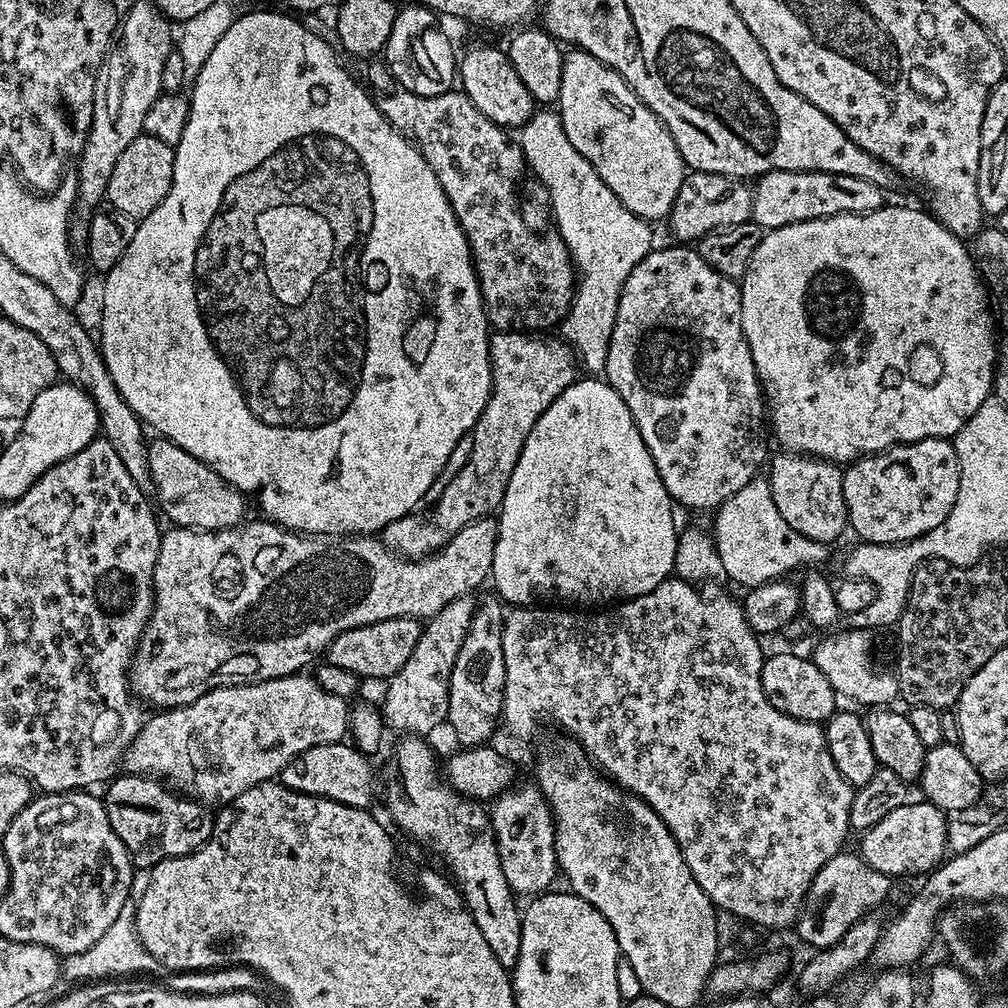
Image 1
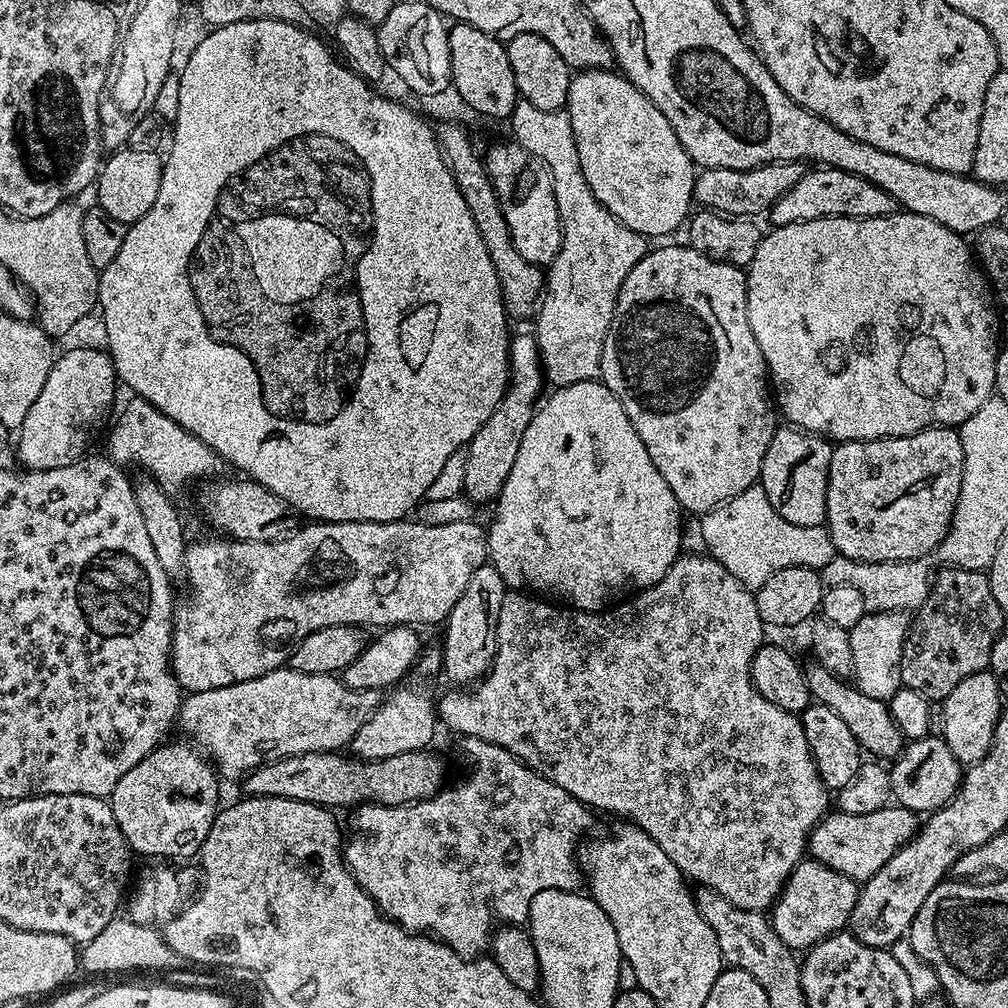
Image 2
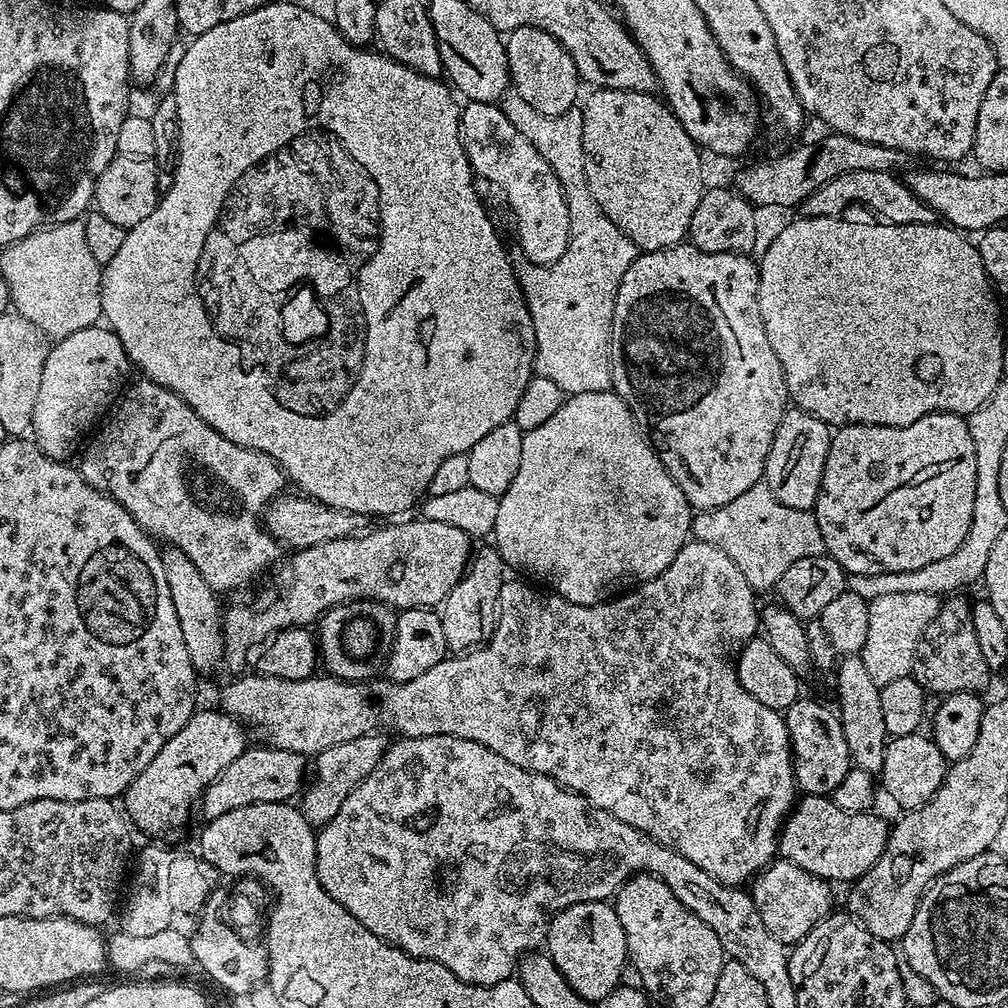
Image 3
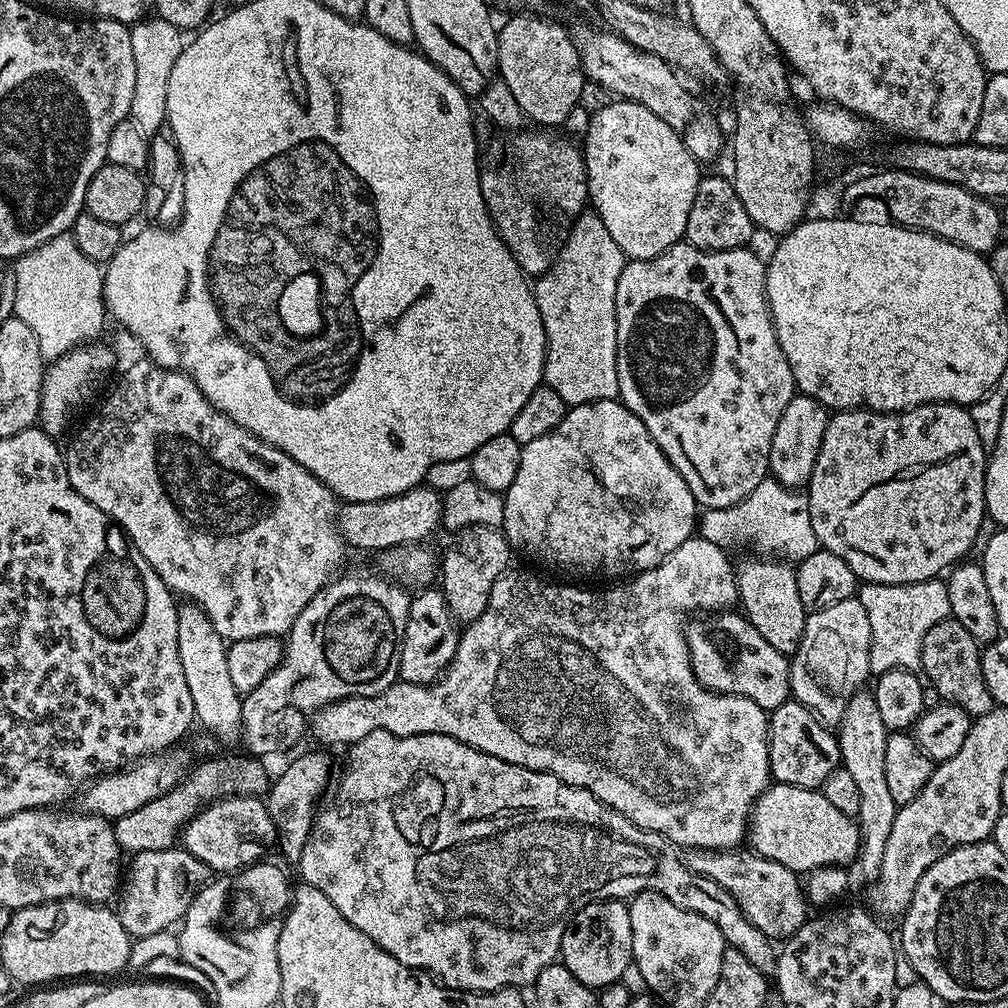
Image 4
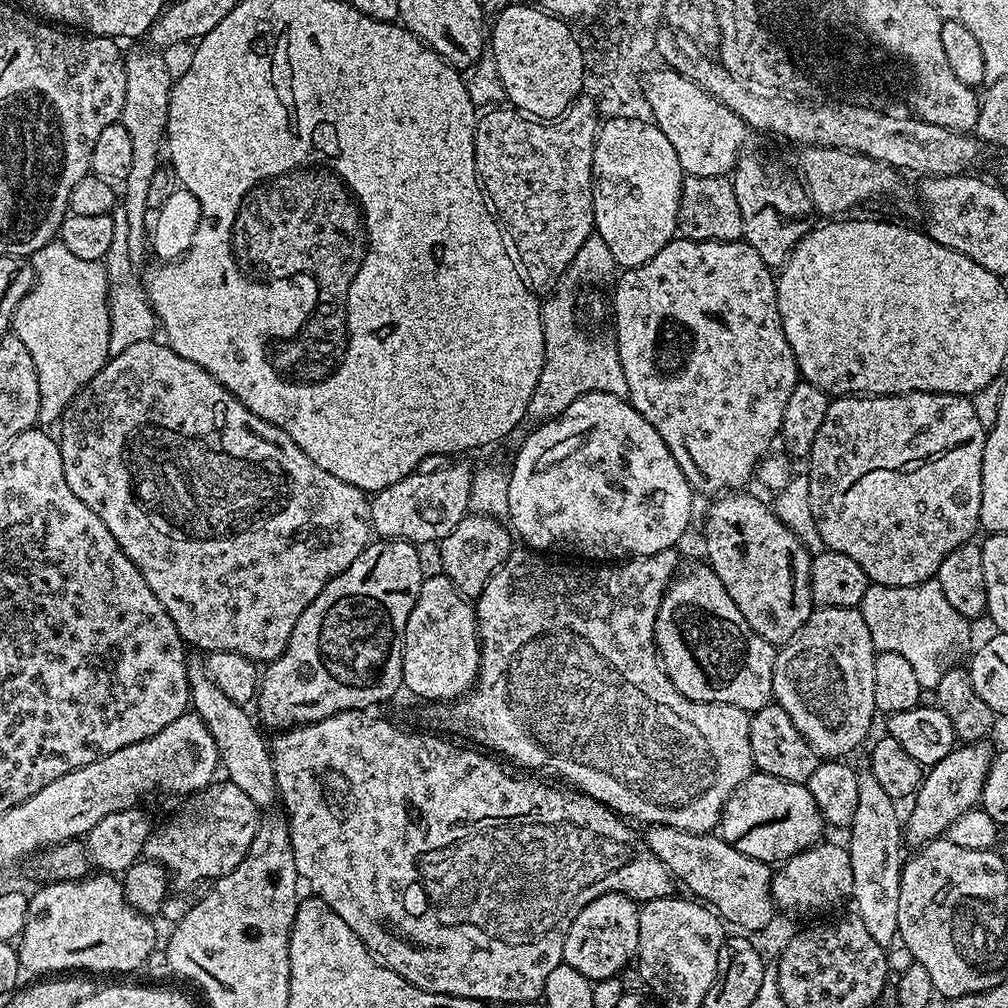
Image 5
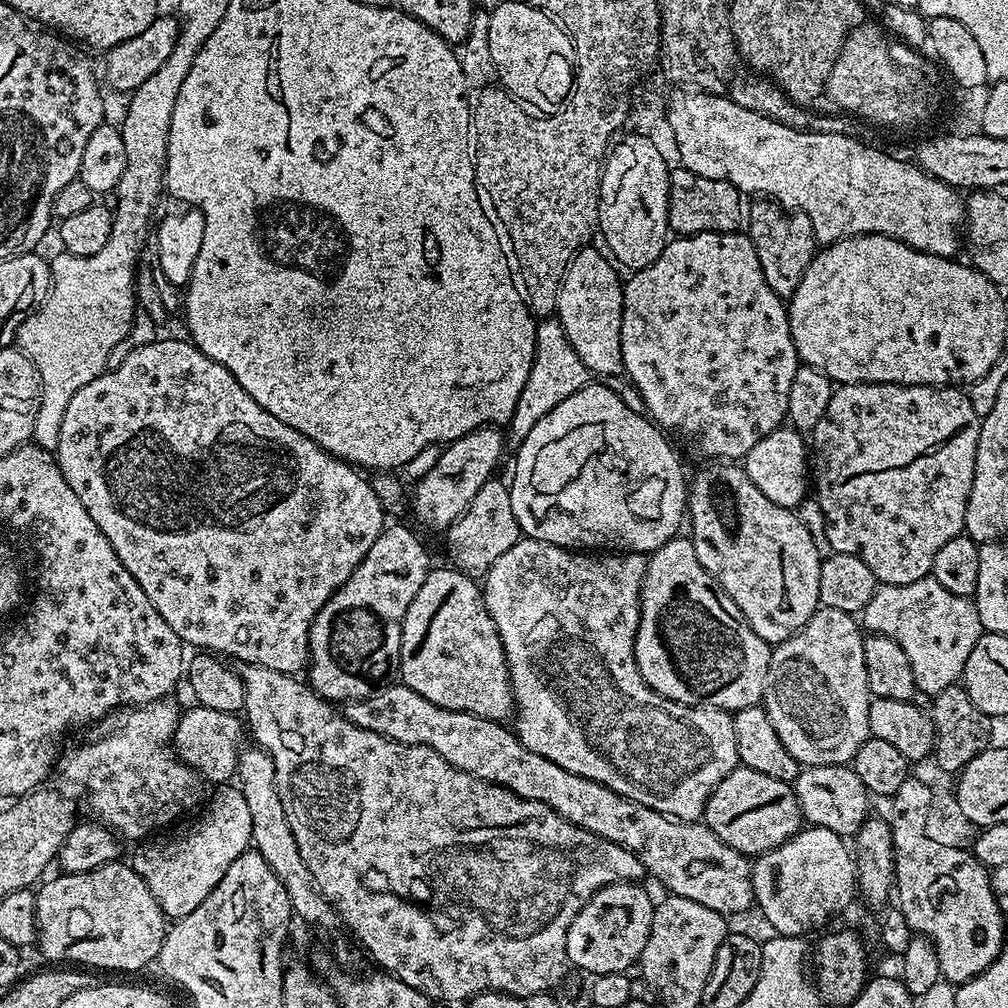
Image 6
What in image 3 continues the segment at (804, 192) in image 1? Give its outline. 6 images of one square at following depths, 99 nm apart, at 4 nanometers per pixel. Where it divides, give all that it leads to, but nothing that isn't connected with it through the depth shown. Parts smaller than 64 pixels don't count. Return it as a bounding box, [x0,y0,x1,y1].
[802,170,938,224]

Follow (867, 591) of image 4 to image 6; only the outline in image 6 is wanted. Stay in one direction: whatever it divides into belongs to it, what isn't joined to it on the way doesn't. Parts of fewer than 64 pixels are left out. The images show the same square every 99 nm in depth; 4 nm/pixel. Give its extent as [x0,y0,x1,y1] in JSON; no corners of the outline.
[862,575,982,696]

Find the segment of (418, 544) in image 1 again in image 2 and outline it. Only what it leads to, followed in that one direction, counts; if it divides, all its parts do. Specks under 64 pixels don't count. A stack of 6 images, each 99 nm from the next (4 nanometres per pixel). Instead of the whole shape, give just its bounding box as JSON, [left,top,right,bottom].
[463,331,546,505]

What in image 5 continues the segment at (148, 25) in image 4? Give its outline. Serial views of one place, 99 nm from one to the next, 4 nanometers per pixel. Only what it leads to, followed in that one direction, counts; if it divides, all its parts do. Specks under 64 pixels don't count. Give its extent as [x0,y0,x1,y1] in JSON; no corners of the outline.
[120,52,174,267]

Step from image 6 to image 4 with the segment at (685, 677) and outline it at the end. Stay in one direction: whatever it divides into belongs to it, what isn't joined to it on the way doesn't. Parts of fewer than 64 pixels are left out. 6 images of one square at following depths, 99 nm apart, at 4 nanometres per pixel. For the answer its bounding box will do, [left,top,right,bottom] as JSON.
[686,610,791,714]

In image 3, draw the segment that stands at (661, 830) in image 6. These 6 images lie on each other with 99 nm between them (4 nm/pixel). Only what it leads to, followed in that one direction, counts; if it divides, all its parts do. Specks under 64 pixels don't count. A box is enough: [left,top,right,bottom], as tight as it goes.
[750,858,833,946]

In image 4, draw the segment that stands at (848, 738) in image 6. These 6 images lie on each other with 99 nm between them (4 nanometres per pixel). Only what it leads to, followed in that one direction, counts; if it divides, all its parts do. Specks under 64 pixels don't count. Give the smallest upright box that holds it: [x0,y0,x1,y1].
[788,598,870,725]

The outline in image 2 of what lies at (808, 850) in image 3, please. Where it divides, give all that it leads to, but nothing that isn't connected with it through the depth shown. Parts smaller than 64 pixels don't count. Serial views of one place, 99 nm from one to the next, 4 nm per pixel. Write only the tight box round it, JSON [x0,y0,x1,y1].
[808,806,918,882]

